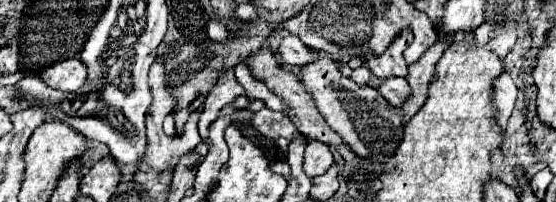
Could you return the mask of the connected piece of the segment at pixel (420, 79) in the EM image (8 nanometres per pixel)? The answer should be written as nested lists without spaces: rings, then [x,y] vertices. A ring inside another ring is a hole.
[[[445,38],[437,40],[423,56],[421,60],[417,60],[415,64],[409,64],[409,76],[407,82],[413,90],[411,98],[401,106],[401,112],[405,114],[405,120],[411,120],[413,114],[417,114],[417,110],[425,104],[427,96],[429,96],[429,84],[435,76],[435,66],[439,62],[439,58],[443,56],[443,52],[449,48],[449,42]]]

